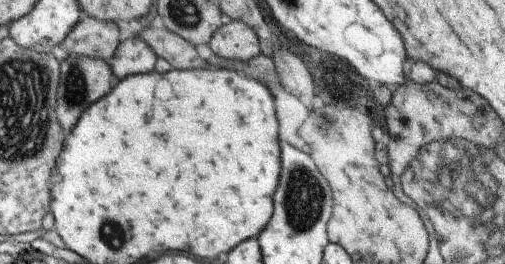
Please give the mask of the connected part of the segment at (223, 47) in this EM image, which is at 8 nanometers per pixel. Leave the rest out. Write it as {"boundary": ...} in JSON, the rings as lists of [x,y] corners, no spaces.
{"boundary":[[[225,20],[213,33],[208,45],[212,53],[232,61],[250,61],[259,54],[254,30],[238,20]]]}

